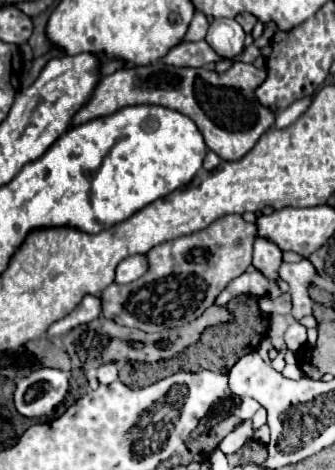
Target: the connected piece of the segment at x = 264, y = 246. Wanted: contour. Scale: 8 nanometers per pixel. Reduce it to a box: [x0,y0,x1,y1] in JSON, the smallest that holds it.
[253,239,281,279]

